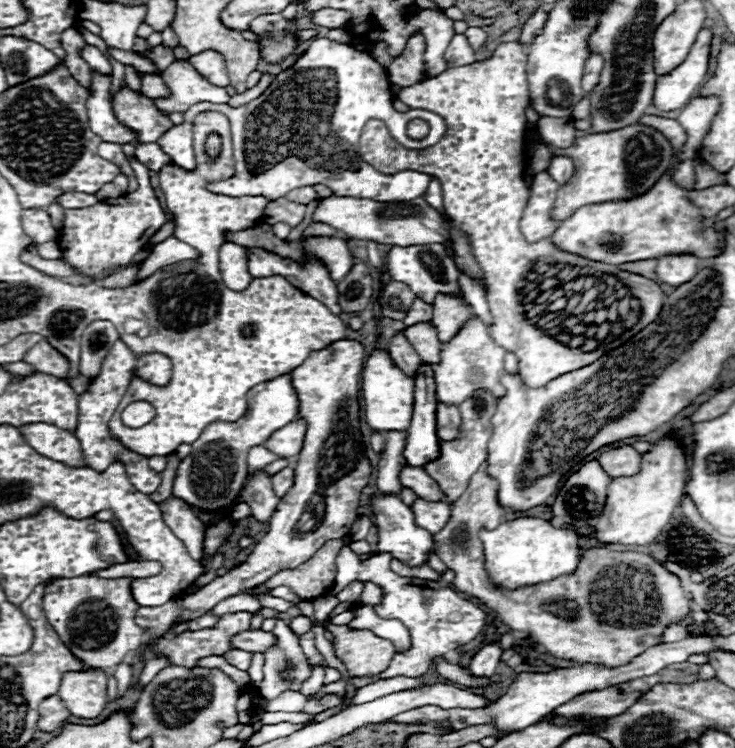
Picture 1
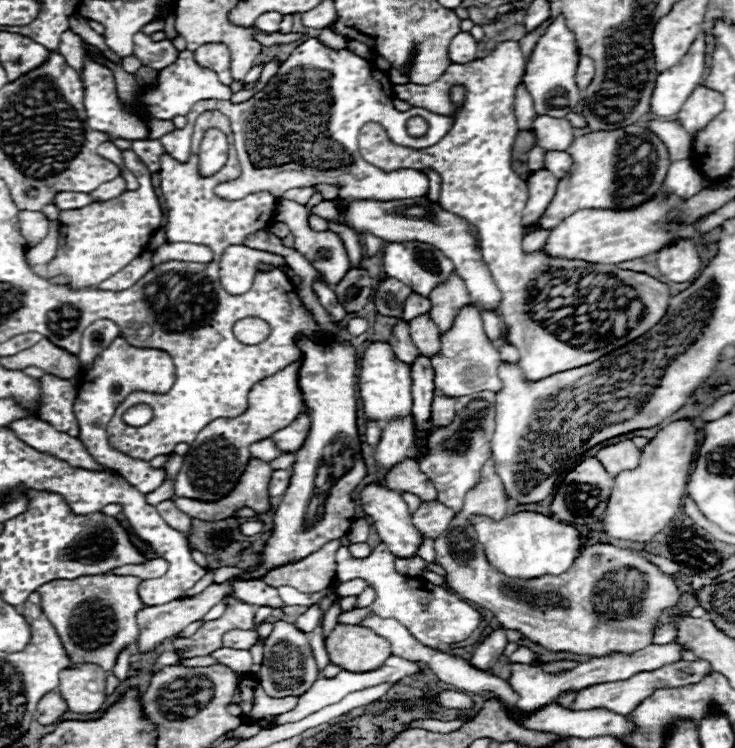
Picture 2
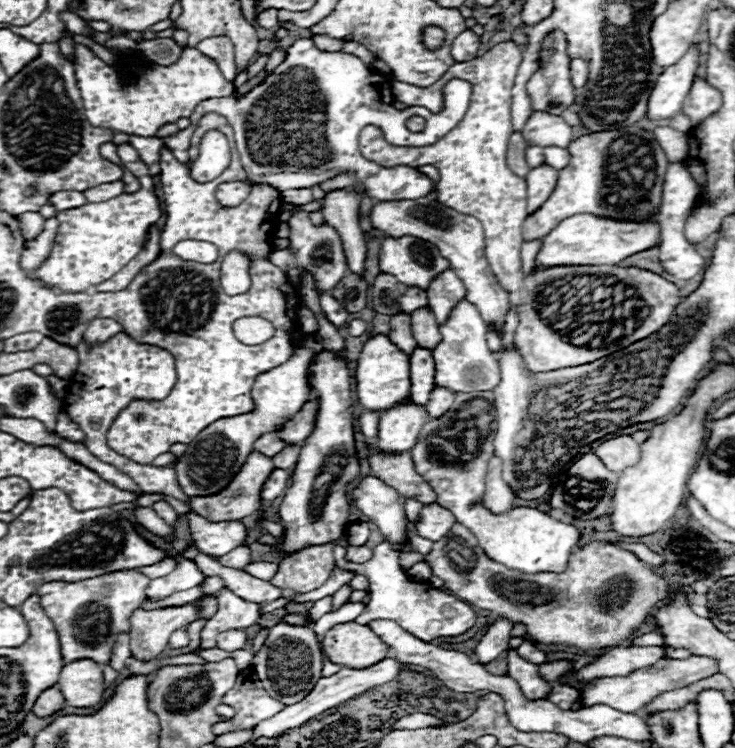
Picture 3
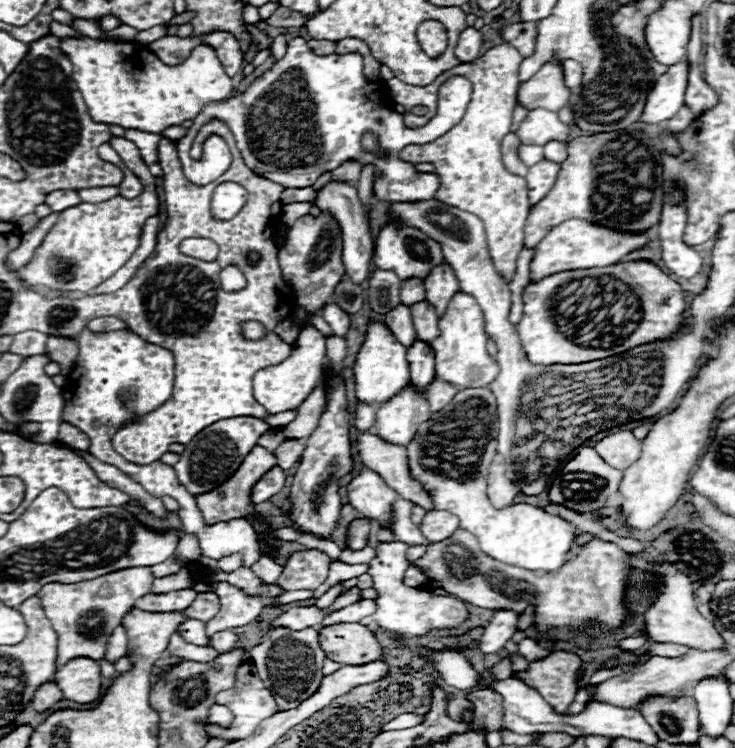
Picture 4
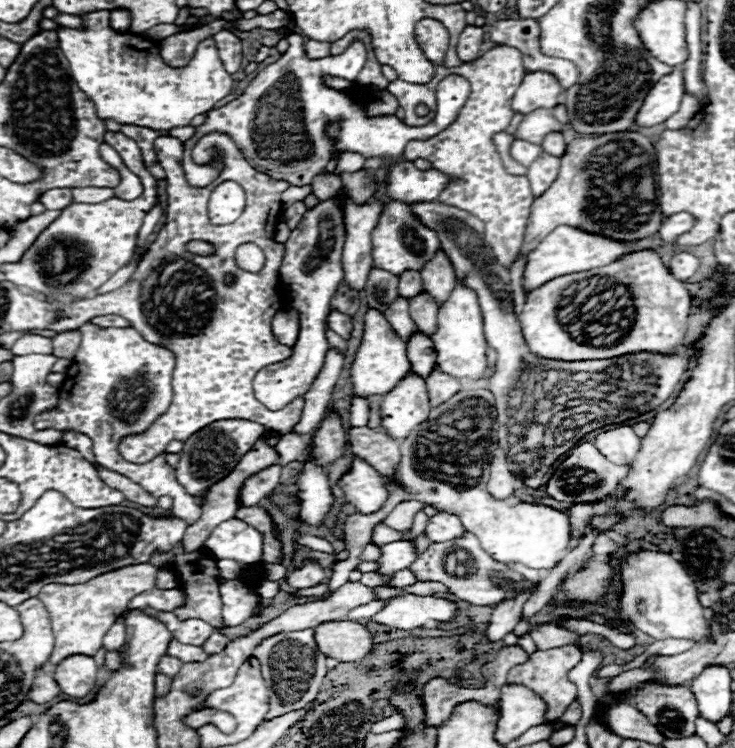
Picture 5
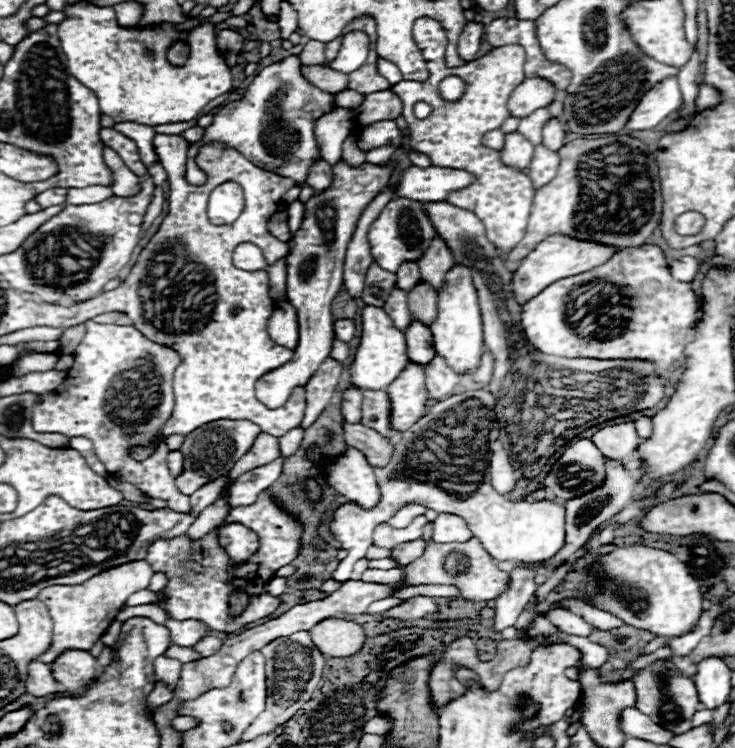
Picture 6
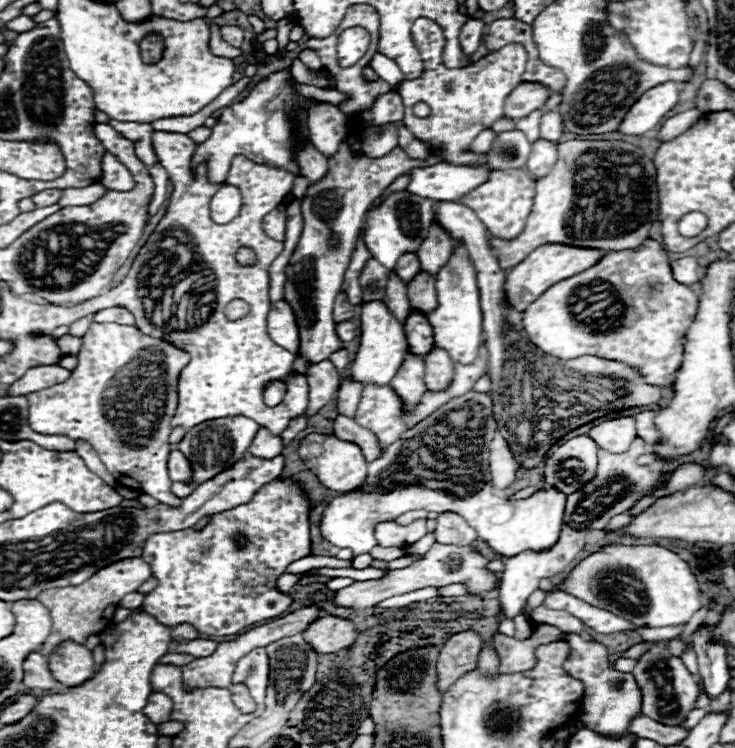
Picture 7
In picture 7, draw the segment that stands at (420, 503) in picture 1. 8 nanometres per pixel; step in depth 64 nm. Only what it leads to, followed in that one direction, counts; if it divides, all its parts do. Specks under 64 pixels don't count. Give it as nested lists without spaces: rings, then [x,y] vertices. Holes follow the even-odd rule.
[[[442,512],[438,518],[436,518],[436,530],[434,530],[434,536],[436,536],[436,542],[440,544],[458,544],[458,546],[466,546],[468,542],[468,534],[476,534],[468,522],[454,514],[454,512]]]

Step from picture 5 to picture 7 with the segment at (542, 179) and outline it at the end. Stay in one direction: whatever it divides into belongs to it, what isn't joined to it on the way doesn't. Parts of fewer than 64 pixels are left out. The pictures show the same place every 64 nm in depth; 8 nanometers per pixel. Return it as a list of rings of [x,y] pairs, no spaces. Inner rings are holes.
[[[540,138],[538,142],[532,144],[532,154],[530,154],[530,158],[528,158],[526,170],[534,176],[534,180],[544,178],[544,176],[550,174],[550,170],[554,168],[556,158],[558,158],[556,146]]]

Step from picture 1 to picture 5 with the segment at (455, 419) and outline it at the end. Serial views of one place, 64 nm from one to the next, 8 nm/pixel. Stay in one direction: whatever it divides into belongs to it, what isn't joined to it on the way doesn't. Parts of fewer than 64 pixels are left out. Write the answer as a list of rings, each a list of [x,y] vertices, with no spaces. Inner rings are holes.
[[[438,368],[432,370],[432,374],[426,378],[426,386],[428,386],[428,400],[432,408],[440,406],[448,398],[452,398],[456,392],[460,392],[460,382],[440,372]]]

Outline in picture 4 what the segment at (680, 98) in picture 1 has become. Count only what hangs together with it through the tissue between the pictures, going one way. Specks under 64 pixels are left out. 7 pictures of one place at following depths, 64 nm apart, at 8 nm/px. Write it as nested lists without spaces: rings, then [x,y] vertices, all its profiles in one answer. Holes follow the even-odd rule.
[[[688,60],[678,62],[668,68],[662,78],[654,84],[654,90],[650,90],[650,96],[646,98],[646,106],[642,112],[642,122],[656,124],[662,120],[670,120],[684,104],[684,94],[688,86]]]

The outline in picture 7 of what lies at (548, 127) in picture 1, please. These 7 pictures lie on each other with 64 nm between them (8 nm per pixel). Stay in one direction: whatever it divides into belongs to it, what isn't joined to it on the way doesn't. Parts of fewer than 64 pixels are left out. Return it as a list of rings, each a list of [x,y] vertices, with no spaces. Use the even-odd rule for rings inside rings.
[[[534,110],[534,114],[528,114],[526,118],[516,122],[516,128],[522,130],[530,142],[536,142],[540,138],[540,118],[542,118],[542,114],[544,114],[542,110]]]

